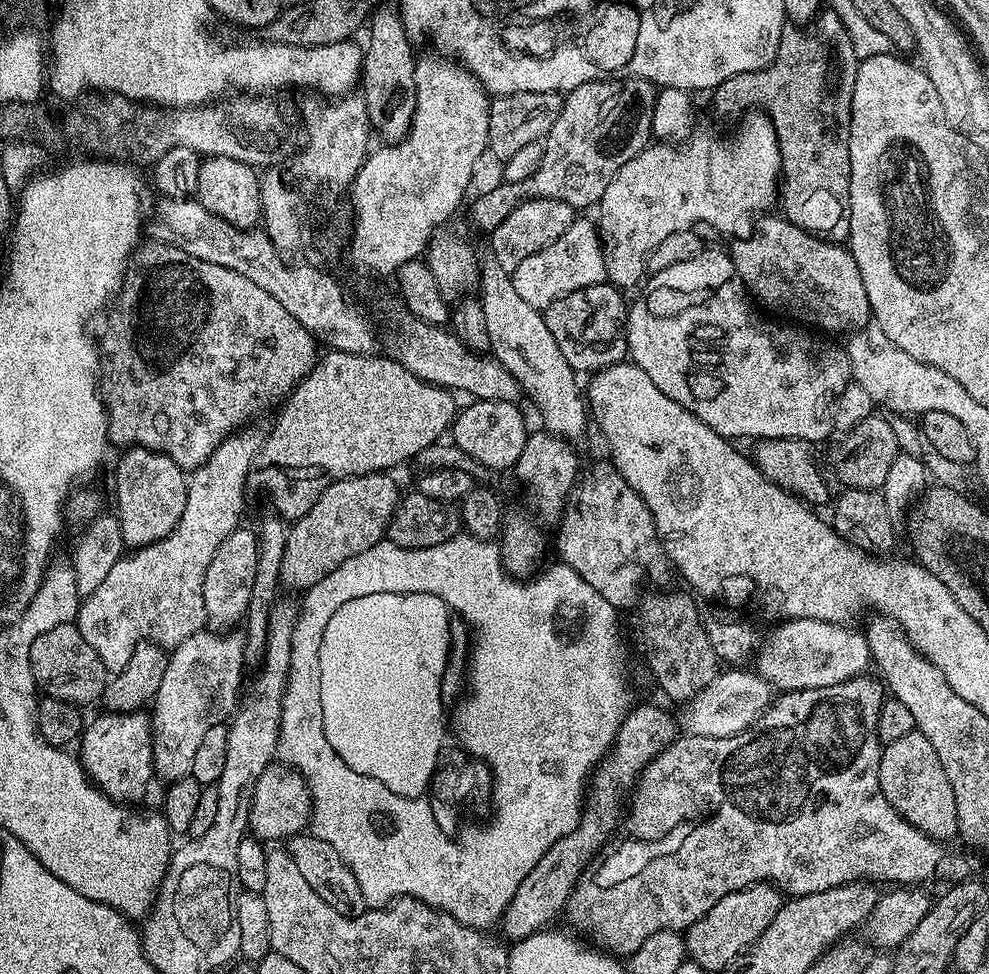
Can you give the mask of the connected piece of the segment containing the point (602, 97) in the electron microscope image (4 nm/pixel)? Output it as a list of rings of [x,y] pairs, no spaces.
[[[635,78],[611,80],[595,80],[578,86],[573,92],[563,97],[558,118],[554,118],[554,126],[550,126],[548,135],[542,143],[544,153],[537,168],[524,181],[516,183],[500,182],[497,188],[484,192],[472,204],[472,220],[480,228],[493,230],[504,218],[524,200],[554,199],[566,203],[575,210],[599,205],[600,199],[606,194],[606,186],[643,148],[649,147],[652,135],[652,108],[656,105],[657,85],[648,80]]]

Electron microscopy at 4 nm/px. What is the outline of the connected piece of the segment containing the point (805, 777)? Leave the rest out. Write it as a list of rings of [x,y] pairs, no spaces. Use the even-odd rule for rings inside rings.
[[[865,674],[863,676],[855,676],[846,682],[838,682],[834,686],[826,686],[825,688],[807,688],[806,690],[798,690],[797,692],[789,692],[787,694],[780,694],[773,699],[772,703],[768,705],[766,711],[757,718],[753,724],[746,730],[742,730],[733,736],[726,738],[706,738],[705,736],[690,736],[687,734],[681,735],[679,738],[673,740],[670,746],[666,746],[662,751],[648,765],[645,766],[644,771],[640,773],[634,791],[630,796],[630,807],[626,812],[626,824],[633,828],[636,833],[633,836],[628,836],[600,865],[597,866],[596,872],[593,870],[586,870],[580,876],[580,883],[570,894],[568,899],[568,907],[566,909],[566,917],[576,928],[581,928],[584,932],[589,932],[592,935],[591,943],[597,949],[603,950],[617,958],[627,958],[632,956],[638,950],[638,946],[642,946],[642,942],[646,942],[646,938],[650,938],[650,934],[658,934],[658,930],[670,930],[671,928],[677,930],[687,930],[694,922],[698,922],[698,918],[702,918],[702,914],[706,914],[706,910],[710,910],[710,906],[714,906],[722,898],[726,898],[726,894],[737,892],[743,888],[748,888],[751,884],[769,883],[773,886],[779,886],[789,897],[805,896],[806,894],[818,894],[822,890],[830,890],[834,886],[842,886],[848,884],[851,880],[863,880],[867,878],[872,882],[881,882],[880,880],[893,880],[891,883],[896,886],[920,886],[924,883],[923,880],[932,880],[935,876],[945,876],[948,882],[959,882],[961,880],[969,879],[973,875],[972,860],[964,852],[947,852],[945,845],[939,840],[934,840],[930,836],[918,834],[910,822],[906,822],[906,818],[895,808],[890,806],[888,799],[884,797],[884,789],[882,787],[882,777],[880,774],[880,754],[882,751],[882,743],[879,738],[879,716],[880,710],[886,701],[886,688],[883,683],[875,675]]]

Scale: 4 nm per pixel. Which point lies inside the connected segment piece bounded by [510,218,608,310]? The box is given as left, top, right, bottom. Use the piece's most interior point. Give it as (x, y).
(575, 260)

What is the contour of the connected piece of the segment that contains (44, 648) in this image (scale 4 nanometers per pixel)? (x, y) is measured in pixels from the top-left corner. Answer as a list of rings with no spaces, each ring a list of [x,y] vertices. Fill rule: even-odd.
[[[75,623],[54,626],[54,630],[38,634],[38,638],[34,638],[34,646],[30,646],[30,666],[37,689],[44,696],[53,696],[55,700],[77,706],[92,704],[95,700],[97,703],[110,679],[110,673],[102,666],[102,658],[94,654],[94,646],[82,638]]]

